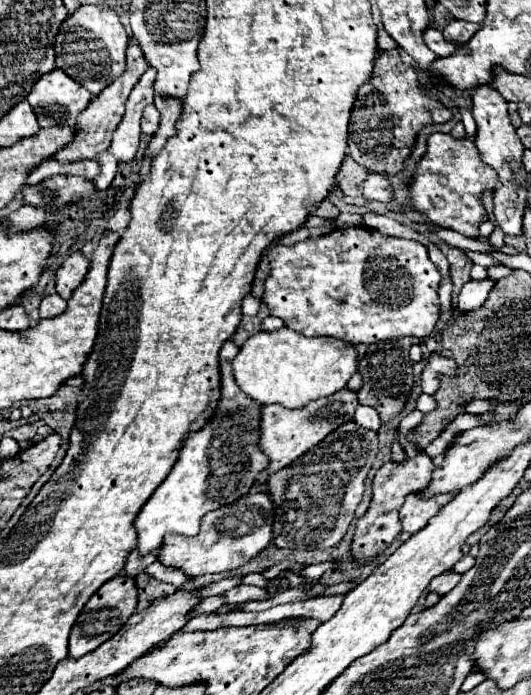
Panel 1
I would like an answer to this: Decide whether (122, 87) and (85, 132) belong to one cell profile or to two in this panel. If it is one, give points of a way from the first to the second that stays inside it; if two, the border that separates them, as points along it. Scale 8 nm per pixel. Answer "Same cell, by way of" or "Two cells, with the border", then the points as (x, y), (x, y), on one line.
Same cell, by way of (106, 108)

